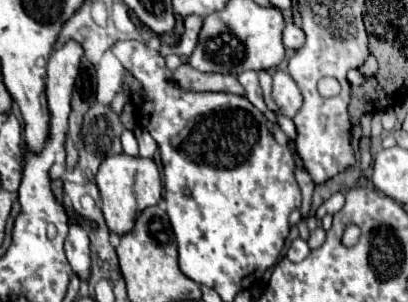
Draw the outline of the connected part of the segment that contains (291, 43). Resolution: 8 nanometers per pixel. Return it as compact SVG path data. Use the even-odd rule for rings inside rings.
M287 24L285 30L283 30L283 44L285 44L285 48L297 50L297 48L303 46L303 42L305 42L303 30L299 26L295 26L295 24Z

